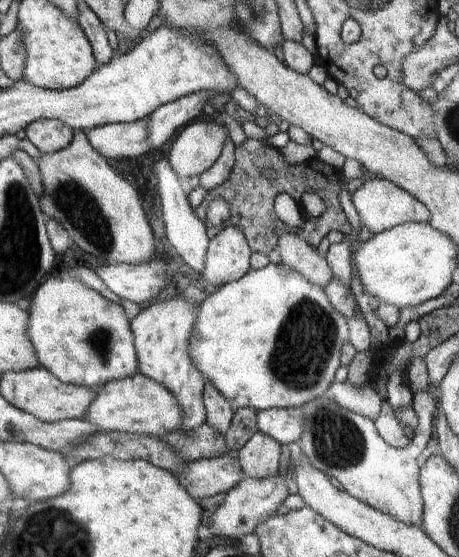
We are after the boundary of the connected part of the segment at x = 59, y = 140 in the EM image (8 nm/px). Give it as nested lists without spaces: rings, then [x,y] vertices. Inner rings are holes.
[[[39,119],[25,129],[27,140],[43,155],[66,149],[73,133],[66,124],[55,119]]]

